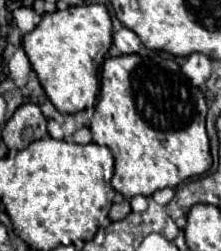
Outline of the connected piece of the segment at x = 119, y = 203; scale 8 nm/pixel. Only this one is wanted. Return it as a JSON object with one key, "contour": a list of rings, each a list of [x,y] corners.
{"contour":[[[116,193],[116,195],[114,195],[112,209],[110,209],[110,213],[108,213],[110,221],[120,221],[120,219],[124,219],[124,217],[126,217],[130,211],[132,211],[132,209],[130,209],[128,199],[124,199],[120,193]]]}

